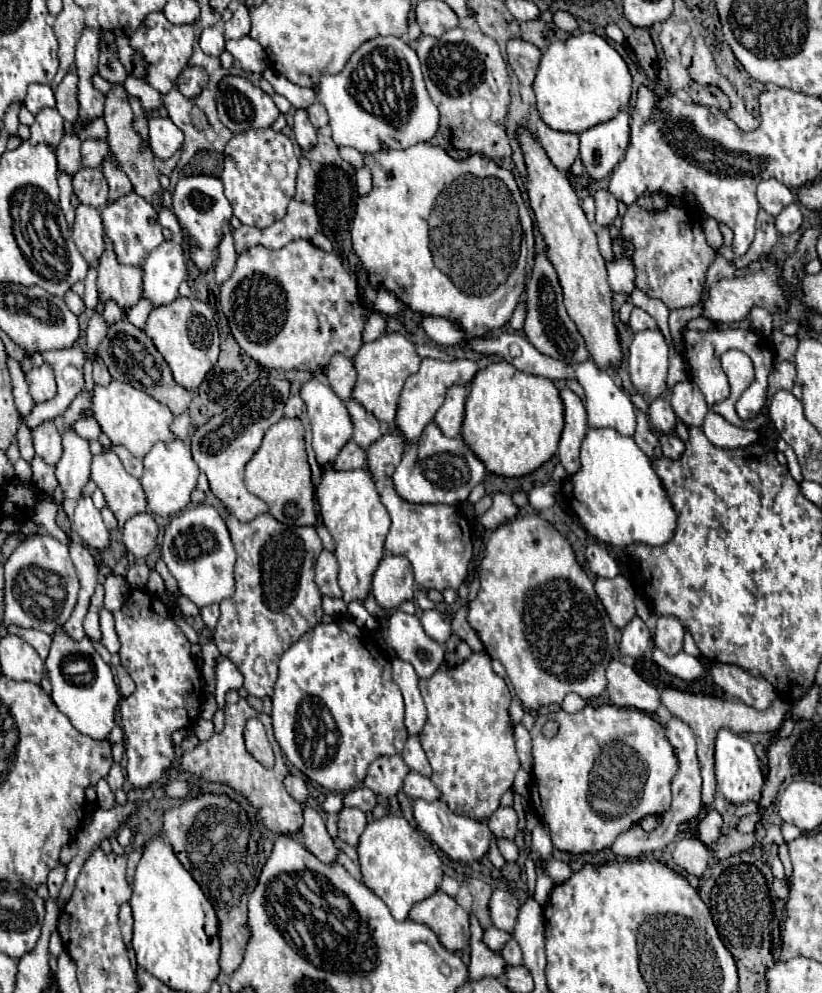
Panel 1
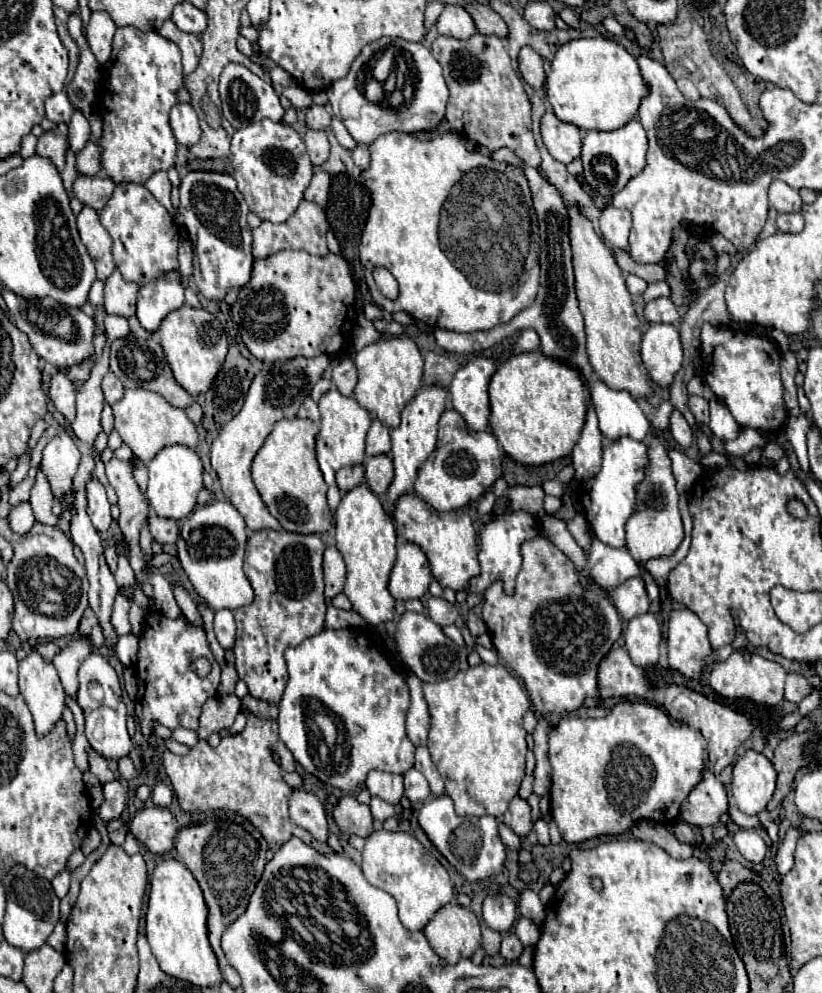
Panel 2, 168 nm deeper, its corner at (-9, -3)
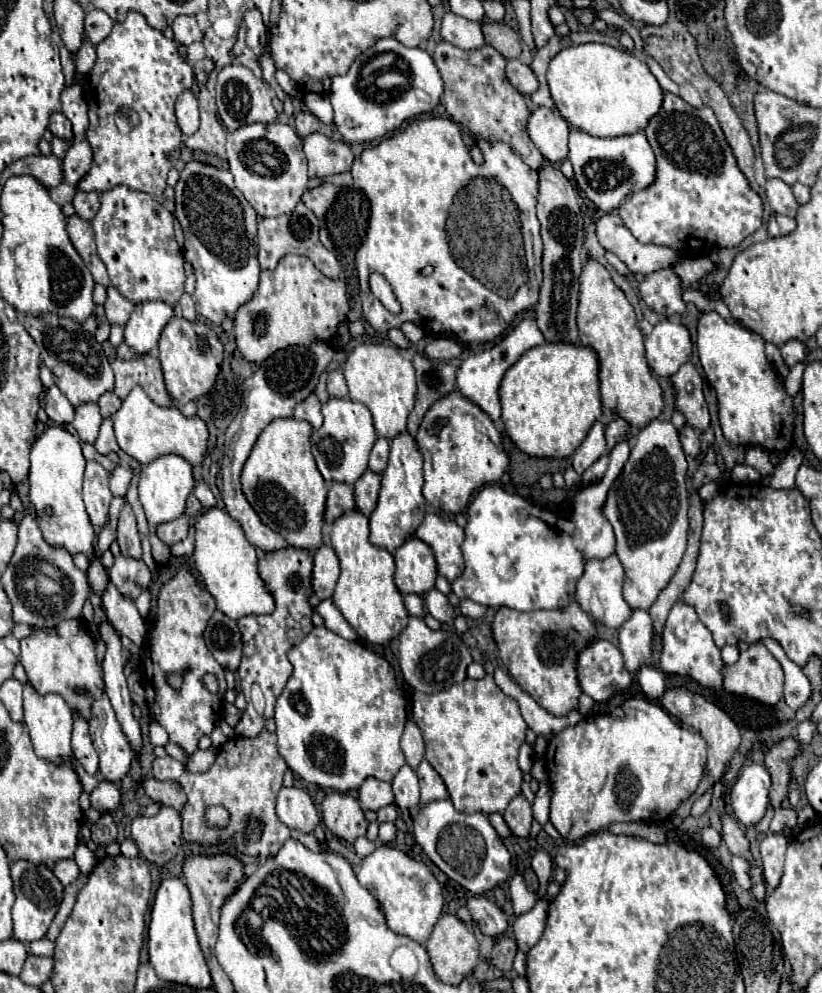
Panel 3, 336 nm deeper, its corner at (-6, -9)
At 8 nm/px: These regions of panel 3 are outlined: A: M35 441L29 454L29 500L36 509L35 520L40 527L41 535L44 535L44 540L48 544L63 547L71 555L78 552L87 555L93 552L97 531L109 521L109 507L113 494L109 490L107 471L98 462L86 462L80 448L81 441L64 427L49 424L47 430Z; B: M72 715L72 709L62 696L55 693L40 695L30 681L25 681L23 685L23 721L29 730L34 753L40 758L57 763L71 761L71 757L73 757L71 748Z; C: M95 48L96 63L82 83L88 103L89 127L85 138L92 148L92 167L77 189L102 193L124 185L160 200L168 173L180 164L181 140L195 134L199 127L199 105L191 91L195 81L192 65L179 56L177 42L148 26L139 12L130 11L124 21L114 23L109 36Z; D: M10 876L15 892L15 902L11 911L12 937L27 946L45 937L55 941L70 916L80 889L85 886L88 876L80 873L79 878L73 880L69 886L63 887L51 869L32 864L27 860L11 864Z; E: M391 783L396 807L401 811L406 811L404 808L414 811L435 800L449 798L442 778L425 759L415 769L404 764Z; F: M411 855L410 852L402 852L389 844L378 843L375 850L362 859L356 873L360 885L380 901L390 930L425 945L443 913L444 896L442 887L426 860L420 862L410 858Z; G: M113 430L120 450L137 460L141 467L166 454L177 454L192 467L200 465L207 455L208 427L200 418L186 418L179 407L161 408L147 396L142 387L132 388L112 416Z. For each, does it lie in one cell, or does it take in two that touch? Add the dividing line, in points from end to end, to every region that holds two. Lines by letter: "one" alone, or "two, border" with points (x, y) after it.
A: two, border (87, 462), (82, 477), (82, 501), (89, 522), (97, 530)
B: one
C: two, border (190, 89), (184, 91), (175, 100), (174, 105), (175, 120), (183, 136)
D: two, border (64, 887), (61, 901), (47, 929), (46, 936)
E: two, border (415, 769), (418, 778), (418, 803), (420, 805)
F: one
G: one

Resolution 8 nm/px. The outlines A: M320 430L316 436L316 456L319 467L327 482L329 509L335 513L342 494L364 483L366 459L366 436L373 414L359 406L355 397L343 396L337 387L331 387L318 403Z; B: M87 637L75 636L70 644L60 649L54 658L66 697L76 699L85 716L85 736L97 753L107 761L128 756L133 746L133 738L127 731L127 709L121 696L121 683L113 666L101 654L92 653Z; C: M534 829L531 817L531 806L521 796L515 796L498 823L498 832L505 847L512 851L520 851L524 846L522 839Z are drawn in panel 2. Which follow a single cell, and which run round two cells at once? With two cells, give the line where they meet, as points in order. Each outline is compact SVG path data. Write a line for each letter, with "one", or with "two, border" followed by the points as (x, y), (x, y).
A: two, border (362, 466), (360, 464), (347, 465), (341, 467), (334, 474), (336, 486), (342, 493)
B: two, border (92, 653), (78, 668), (77, 678), (79, 684), (76, 699)
C: two, border (501, 819), (511, 828), (521, 839)

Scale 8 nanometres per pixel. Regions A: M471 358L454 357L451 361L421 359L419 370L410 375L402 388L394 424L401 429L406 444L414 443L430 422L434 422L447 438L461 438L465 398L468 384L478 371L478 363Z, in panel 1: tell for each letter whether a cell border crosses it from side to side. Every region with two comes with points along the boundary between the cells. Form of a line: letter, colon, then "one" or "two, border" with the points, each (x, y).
A: two, border (467, 385), (454, 384), (445, 391), (443, 402), (433, 414), (433, 421)

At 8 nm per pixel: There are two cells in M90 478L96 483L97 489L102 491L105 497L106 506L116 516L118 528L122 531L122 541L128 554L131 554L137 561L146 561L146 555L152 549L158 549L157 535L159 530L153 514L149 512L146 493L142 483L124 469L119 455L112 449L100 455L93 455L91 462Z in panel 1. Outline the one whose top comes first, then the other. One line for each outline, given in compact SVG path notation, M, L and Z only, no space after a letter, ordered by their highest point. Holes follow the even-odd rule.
M112 449L93 455L90 478L102 491L106 506L116 516L118 528L134 515L149 512L142 483L124 469L119 455Z
M151 512L139 513L131 519L127 519L120 528L125 550L139 562L146 561L144 557L152 549L158 549L156 540L157 535L159 535L159 525L157 525L154 517Z

